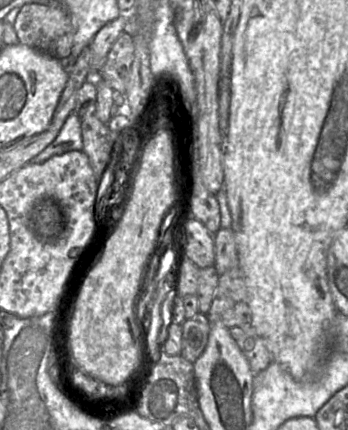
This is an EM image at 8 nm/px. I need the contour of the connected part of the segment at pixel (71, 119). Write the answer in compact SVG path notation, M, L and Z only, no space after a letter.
M72 113L65 121L57 137L42 152L34 157L30 163L41 164L55 155L69 151L82 151L81 122L77 114Z

